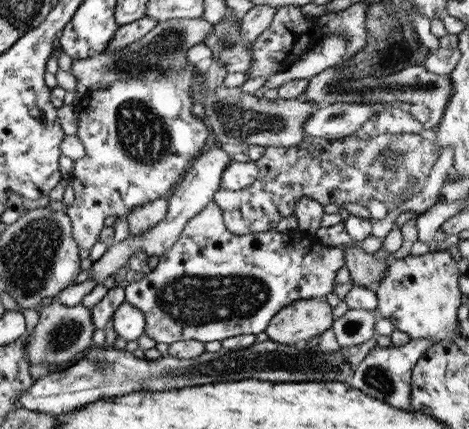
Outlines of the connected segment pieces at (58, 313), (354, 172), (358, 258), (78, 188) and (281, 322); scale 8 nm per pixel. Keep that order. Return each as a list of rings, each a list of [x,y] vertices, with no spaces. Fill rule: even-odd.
[[[57,300],[45,301],[38,308],[38,323],[33,329],[31,339],[27,339],[25,333],[21,338],[24,346],[24,353],[29,364],[67,364],[74,363],[77,359],[83,357],[85,350],[95,346],[91,342],[91,334],[95,330],[91,322],[90,310],[83,307],[81,303],[75,306],[65,306]]]
[[[383,133],[375,136],[363,136],[361,139],[356,134],[347,135],[340,139],[327,140],[319,137],[302,137],[297,146],[291,148],[265,147],[264,155],[254,162],[258,168],[257,178],[249,186],[241,190],[230,191],[223,186],[213,193],[212,201],[219,207],[220,216],[225,228],[236,235],[258,233],[275,228],[281,218],[294,214],[295,201],[307,197],[321,206],[325,204],[357,204],[365,207],[374,198],[386,207],[392,206],[398,194],[417,194],[430,167],[436,162],[435,146],[431,144],[431,137],[419,133]],[[408,176],[414,176],[416,183],[408,185]]]
[[[345,245],[344,265],[349,272],[350,282],[365,289],[372,287],[373,282],[380,280],[384,274],[385,262],[376,259],[372,254],[364,253],[359,247]]]
[[[147,68],[139,76],[127,80],[115,80],[107,88],[86,92],[74,102],[77,115],[77,130],[74,134],[84,149],[82,158],[73,161],[71,183],[74,200],[66,209],[70,220],[73,240],[76,242],[78,257],[87,258],[89,249],[103,228],[107,216],[123,216],[136,206],[150,200],[168,196],[172,188],[182,179],[187,168],[199,156],[209,132],[206,123],[196,117],[191,110],[191,85],[195,74],[185,70],[159,72],[159,68]]]
[[[295,300],[271,317],[264,332],[269,341],[300,345],[326,331],[332,321],[332,308],[325,300]]]

